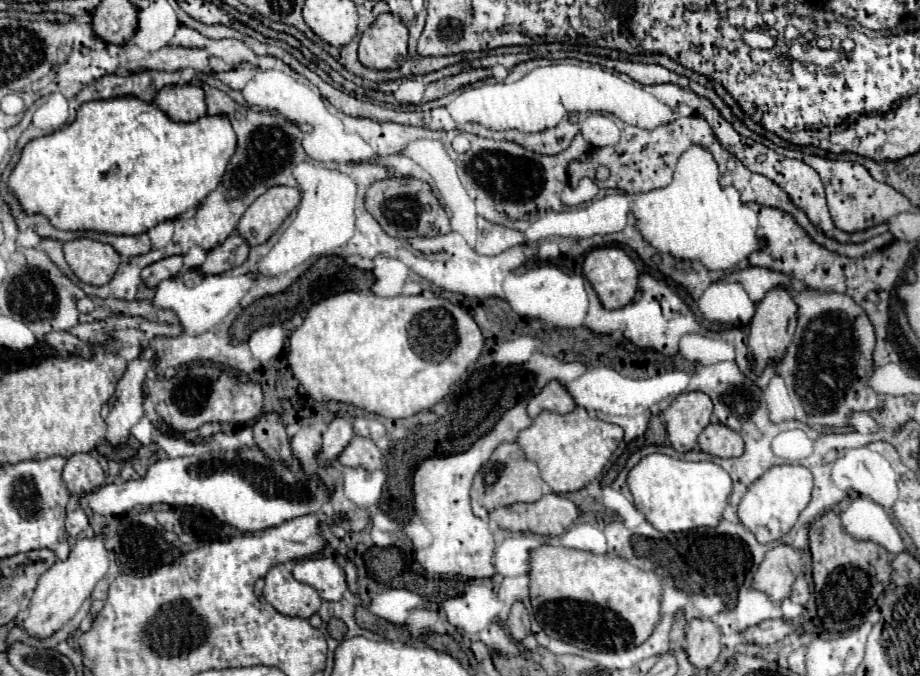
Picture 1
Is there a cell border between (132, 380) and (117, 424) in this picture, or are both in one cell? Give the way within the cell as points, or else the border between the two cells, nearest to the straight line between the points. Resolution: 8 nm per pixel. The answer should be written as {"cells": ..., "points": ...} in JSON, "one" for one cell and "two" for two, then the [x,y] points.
{"cells":"one","points":[[132,405],[115,421]]}

